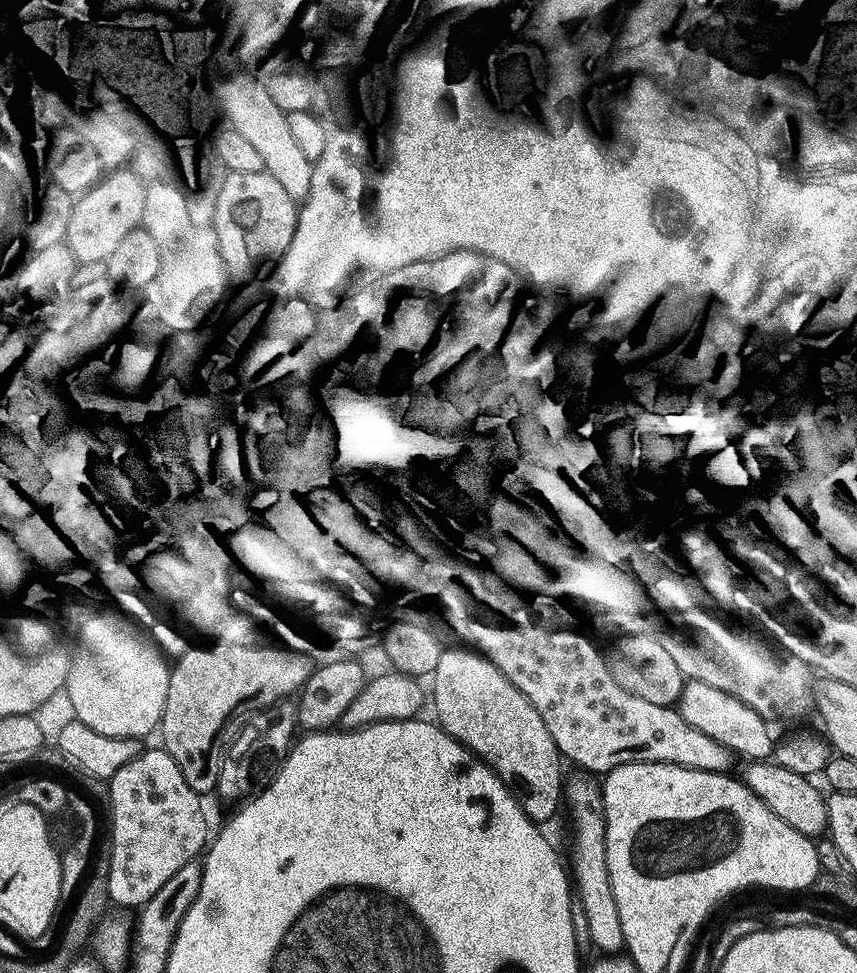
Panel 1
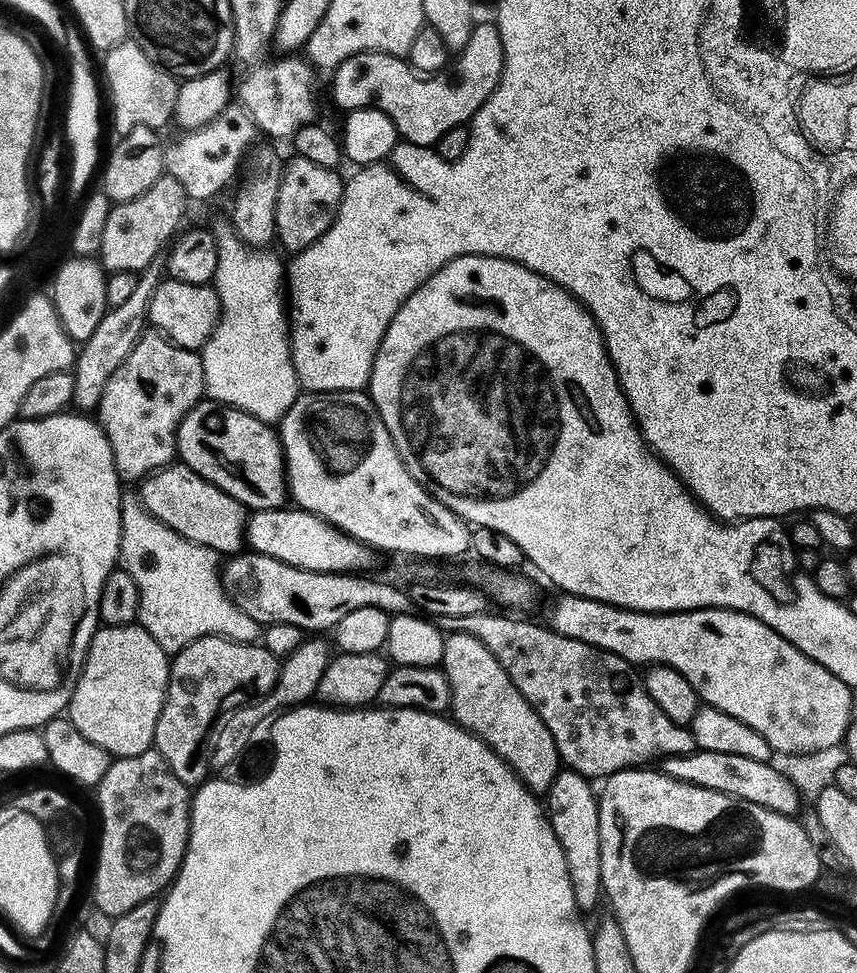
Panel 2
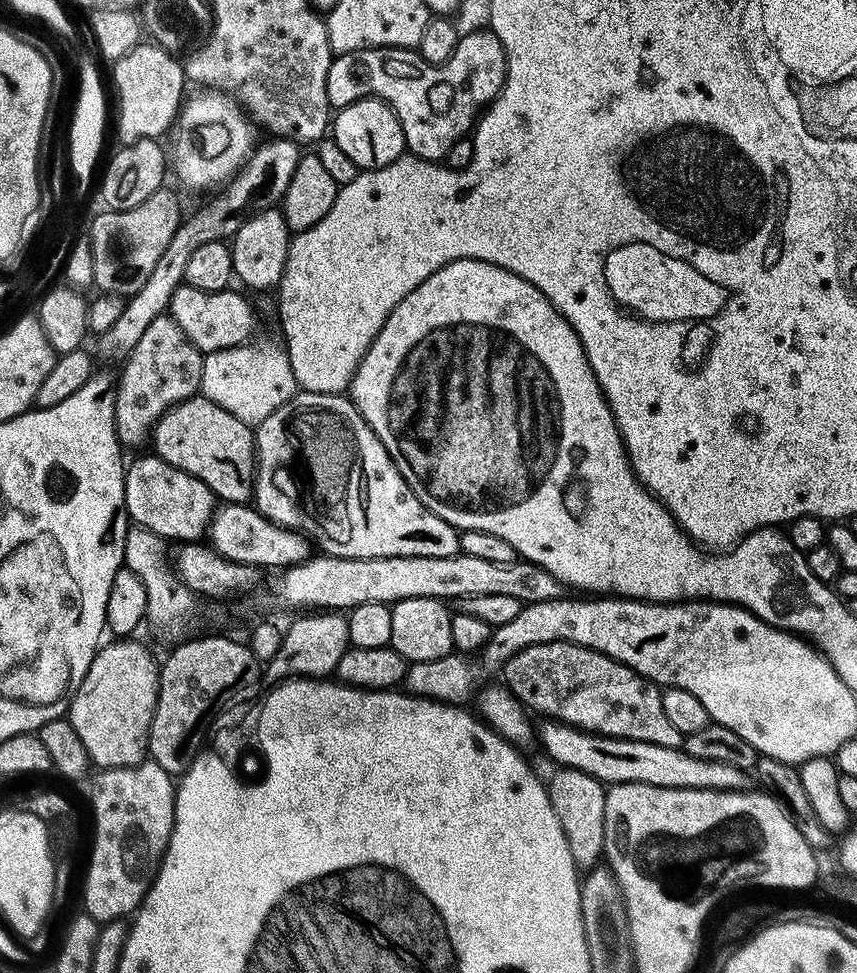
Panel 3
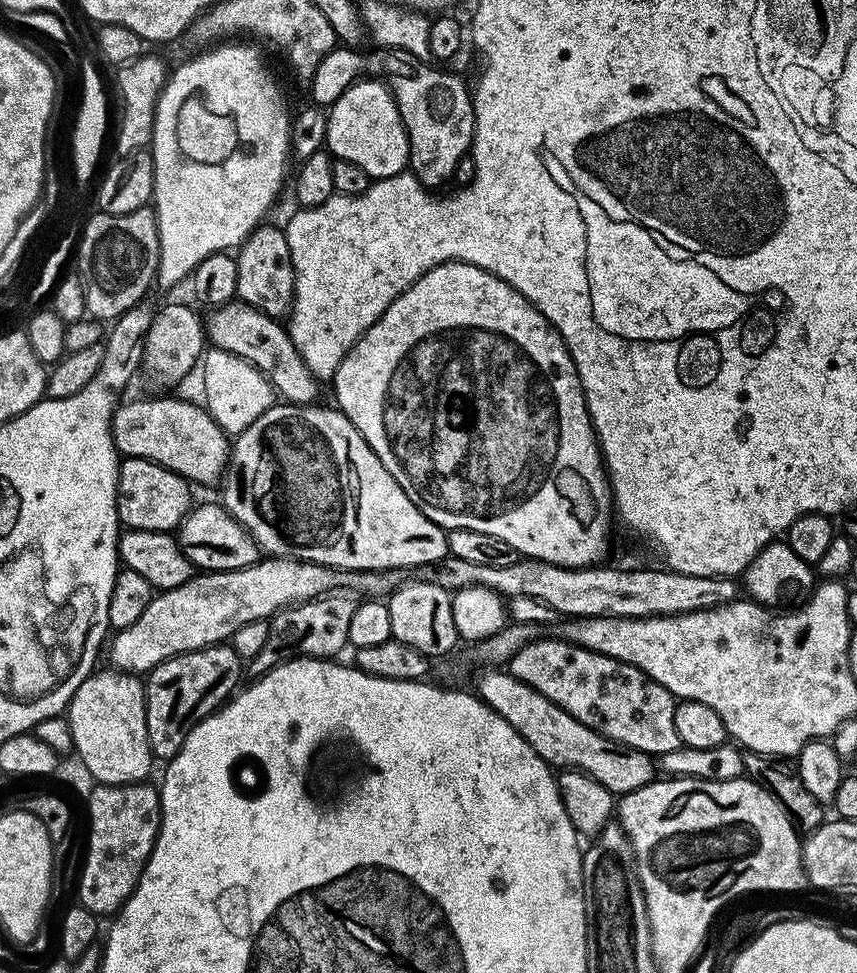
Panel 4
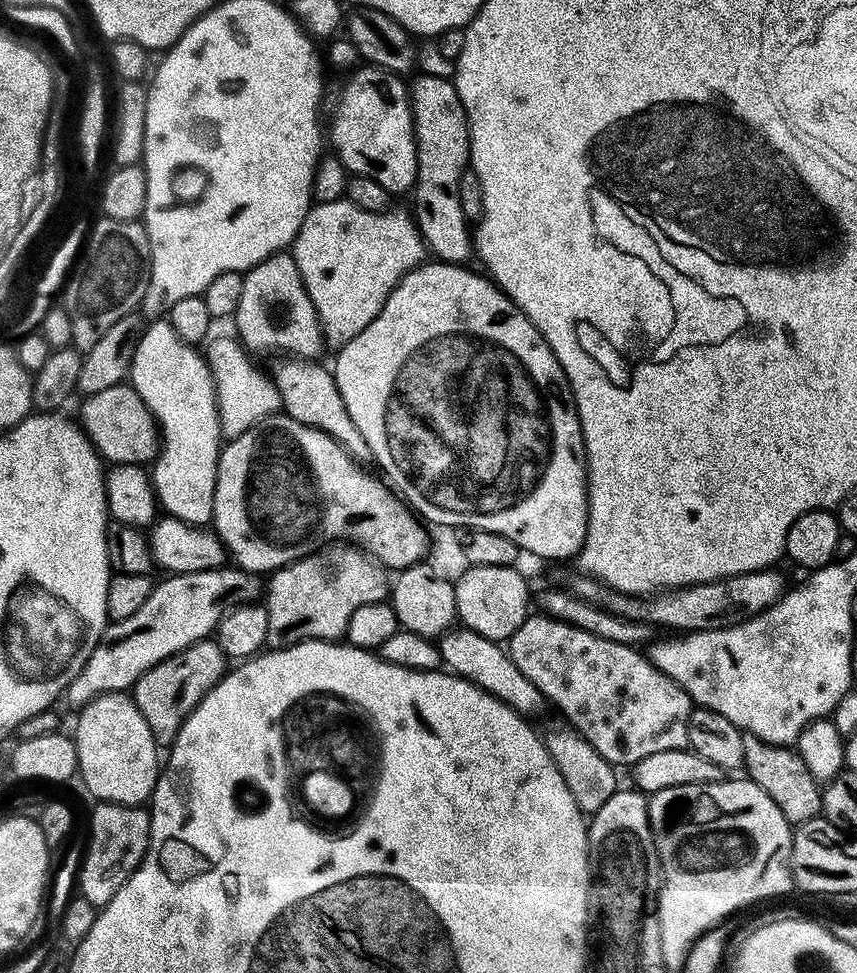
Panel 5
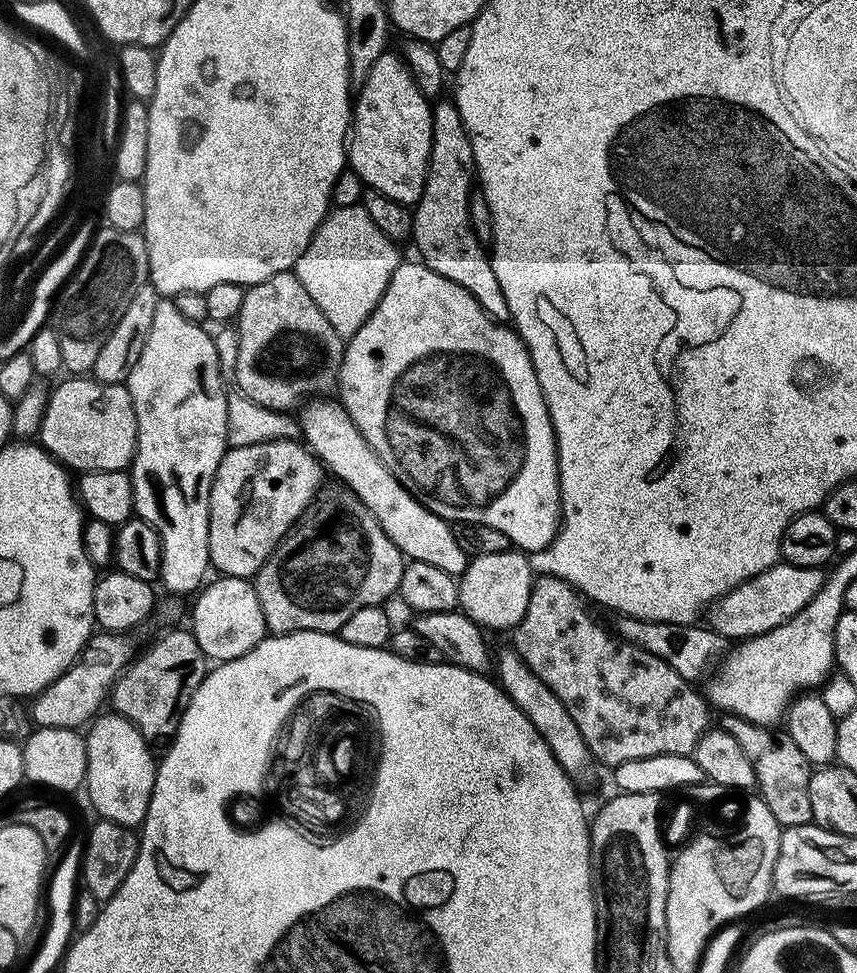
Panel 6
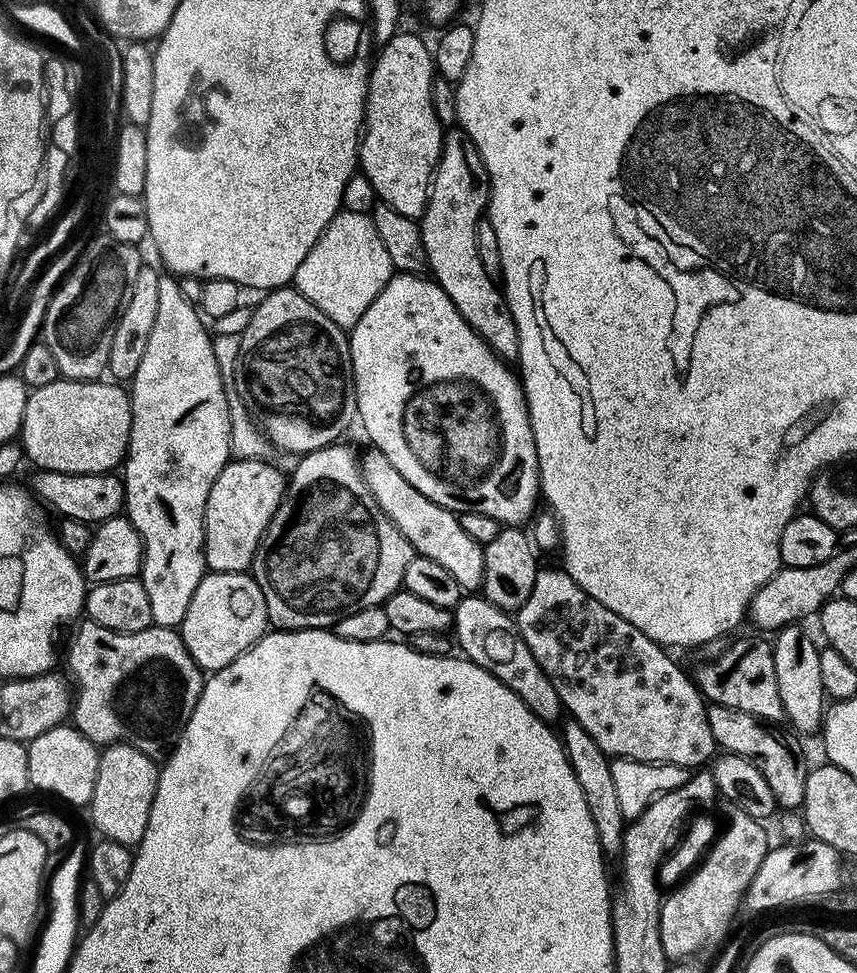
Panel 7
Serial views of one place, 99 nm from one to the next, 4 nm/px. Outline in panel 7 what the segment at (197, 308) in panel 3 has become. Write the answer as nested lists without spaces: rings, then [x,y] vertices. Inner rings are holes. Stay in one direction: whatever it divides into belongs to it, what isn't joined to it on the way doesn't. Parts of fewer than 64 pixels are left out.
[[[368,450],[362,456],[362,471],[364,481],[374,494],[378,506],[388,515],[390,522],[398,526],[415,555],[430,558],[438,562],[438,566],[446,566],[446,570],[454,574],[454,582],[458,582],[461,589],[476,590],[483,585],[484,549],[474,542],[474,538],[470,538],[470,534],[466,534],[466,530],[462,530],[457,513],[430,502],[426,494],[418,494],[418,490],[414,490],[414,486],[410,486],[410,482],[406,482],[406,478],[402,478],[394,466],[390,466],[390,458],[386,458],[386,454]]]

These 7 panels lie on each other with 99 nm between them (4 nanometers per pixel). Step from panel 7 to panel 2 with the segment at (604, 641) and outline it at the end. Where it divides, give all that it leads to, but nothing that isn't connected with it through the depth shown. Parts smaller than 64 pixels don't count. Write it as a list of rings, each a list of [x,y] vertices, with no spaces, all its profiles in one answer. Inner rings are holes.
[[[495,611],[479,612],[478,614],[469,614],[466,618],[442,618],[438,621],[441,629],[445,633],[449,632],[469,632],[474,634],[474,638],[478,638],[482,642],[482,646],[486,646],[486,650],[490,650],[490,654],[494,654],[494,658],[498,658],[498,666],[502,666],[502,670],[506,670],[506,674],[510,674],[510,682],[514,682],[514,686],[518,686],[518,694],[522,694],[522,698],[526,698],[526,702],[530,702],[530,706],[538,714],[538,718],[542,718],[542,722],[546,722],[546,730],[550,730],[550,738],[554,738],[554,746],[558,750],[561,761],[571,771],[580,772],[586,777],[607,778],[613,772],[622,772],[625,768],[635,768],[637,766],[648,766],[653,762],[659,761],[666,756],[684,756],[687,752],[693,751],[692,733],[685,725],[670,722],[670,718],[666,718],[666,714],[662,714],[662,710],[658,706],[658,702],[654,702],[654,698],[650,698],[650,694],[646,694],[643,683],[631,680],[624,671],[630,668],[628,661],[623,660],[621,656],[615,656],[612,652],[607,652],[601,648],[596,648],[593,644],[587,644],[581,640],[574,638],[566,638],[562,634],[552,631],[547,626],[539,628],[536,624],[524,620],[528,618],[517,618],[512,614],[500,614],[498,616]]]

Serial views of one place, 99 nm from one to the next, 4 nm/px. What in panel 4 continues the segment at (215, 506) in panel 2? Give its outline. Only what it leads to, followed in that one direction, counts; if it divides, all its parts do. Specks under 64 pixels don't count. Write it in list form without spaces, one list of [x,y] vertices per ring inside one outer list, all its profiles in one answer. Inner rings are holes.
[[[125,456],[118,470],[116,509],[125,529],[175,533],[194,507],[193,489],[184,477],[146,458]]]

